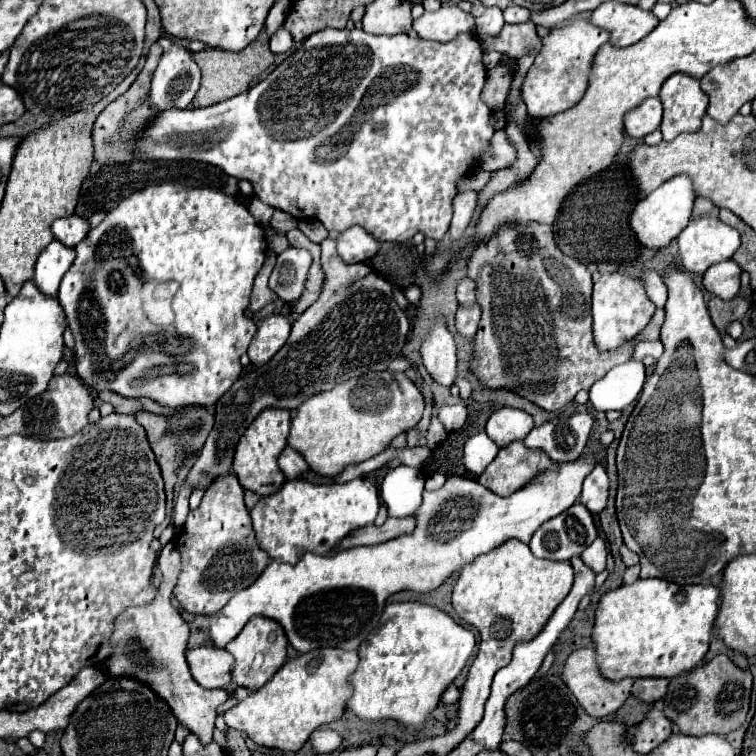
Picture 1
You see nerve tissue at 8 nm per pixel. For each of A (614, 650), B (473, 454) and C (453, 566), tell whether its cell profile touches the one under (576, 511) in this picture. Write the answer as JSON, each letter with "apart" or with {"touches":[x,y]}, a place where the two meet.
{"A":"apart","B":"apart","C":{"touches":[552,518]}}

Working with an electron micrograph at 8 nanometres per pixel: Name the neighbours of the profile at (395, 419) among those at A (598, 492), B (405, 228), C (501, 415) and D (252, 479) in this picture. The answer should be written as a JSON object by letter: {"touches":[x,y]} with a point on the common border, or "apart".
{"A":"apart","B":"apart","C":"apart","D":{"touches":[289,432]}}

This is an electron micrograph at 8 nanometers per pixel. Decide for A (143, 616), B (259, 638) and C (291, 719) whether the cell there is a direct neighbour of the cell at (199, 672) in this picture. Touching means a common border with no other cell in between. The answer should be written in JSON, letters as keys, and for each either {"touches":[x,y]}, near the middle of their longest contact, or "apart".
{"A":{"touches":[195,679]},"B":{"touches":[234,664]},"C":"apart"}

